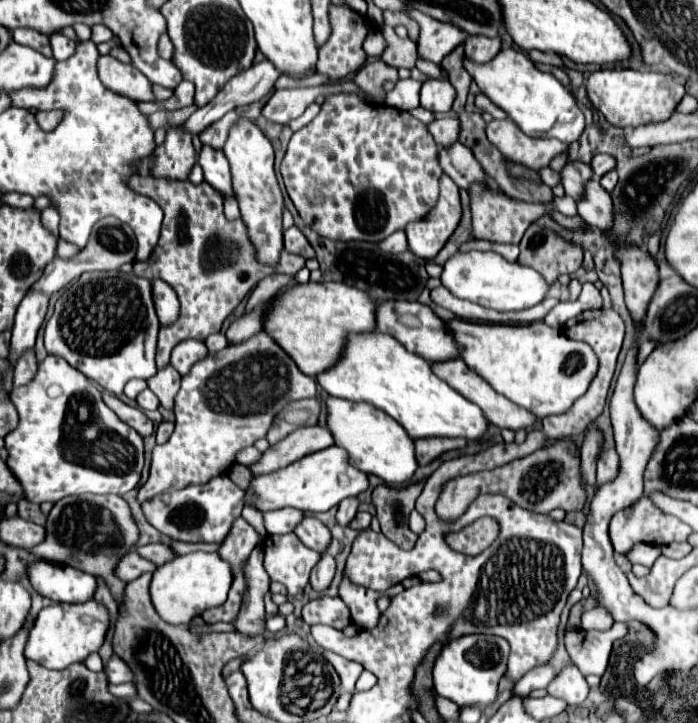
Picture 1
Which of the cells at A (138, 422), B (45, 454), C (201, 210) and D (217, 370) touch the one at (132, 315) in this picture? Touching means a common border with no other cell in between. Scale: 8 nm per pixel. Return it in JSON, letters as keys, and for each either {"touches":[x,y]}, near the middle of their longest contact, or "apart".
{"A":{"touches":[110,393]},"B":{"touches":[76,369]},"C":{"touches":[141,277]},"D":"apart"}

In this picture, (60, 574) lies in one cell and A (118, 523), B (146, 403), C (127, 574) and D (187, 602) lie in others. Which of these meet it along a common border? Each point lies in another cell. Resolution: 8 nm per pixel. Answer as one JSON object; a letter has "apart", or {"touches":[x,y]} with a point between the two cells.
{"A":{"touches":[68,565]},"B":"apart","C":"apart","D":"apart"}

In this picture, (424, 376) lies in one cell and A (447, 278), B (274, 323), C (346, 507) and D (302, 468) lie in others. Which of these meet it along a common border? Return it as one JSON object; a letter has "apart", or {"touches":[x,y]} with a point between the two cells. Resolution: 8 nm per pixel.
{"A":"apart","B":{"touches":[345,350]},"C":"apart","D":"apart"}

